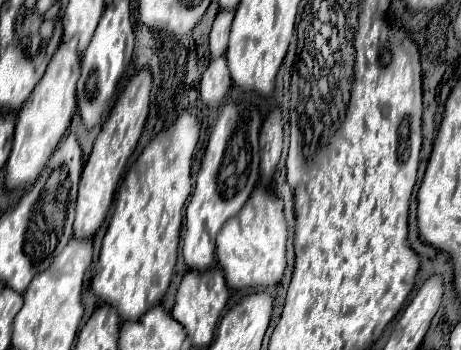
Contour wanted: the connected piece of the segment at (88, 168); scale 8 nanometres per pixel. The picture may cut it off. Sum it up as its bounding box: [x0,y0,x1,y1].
[73,69,151,239]

